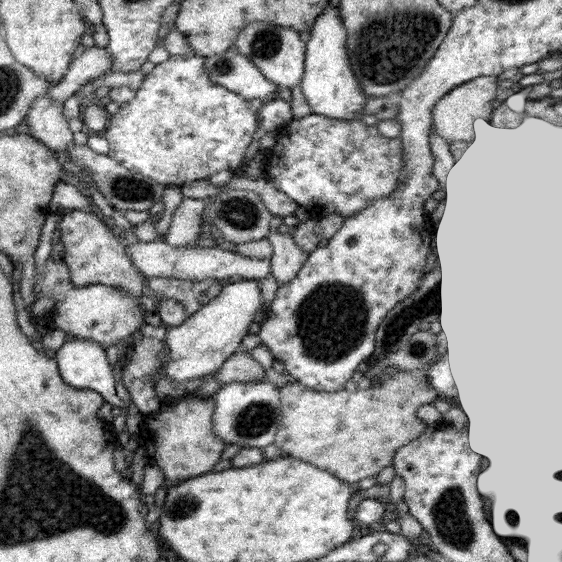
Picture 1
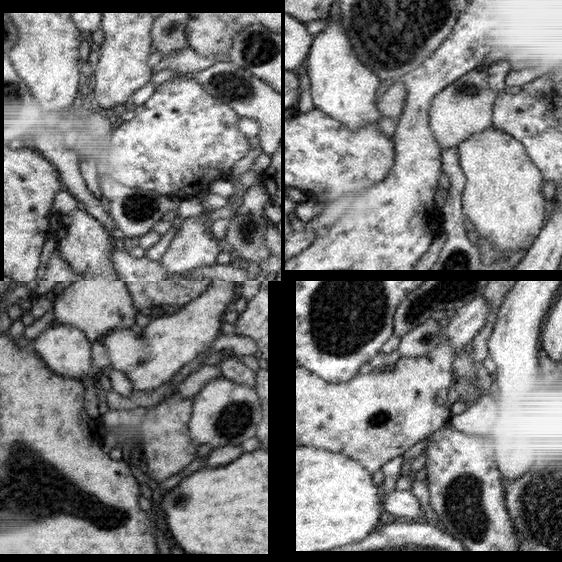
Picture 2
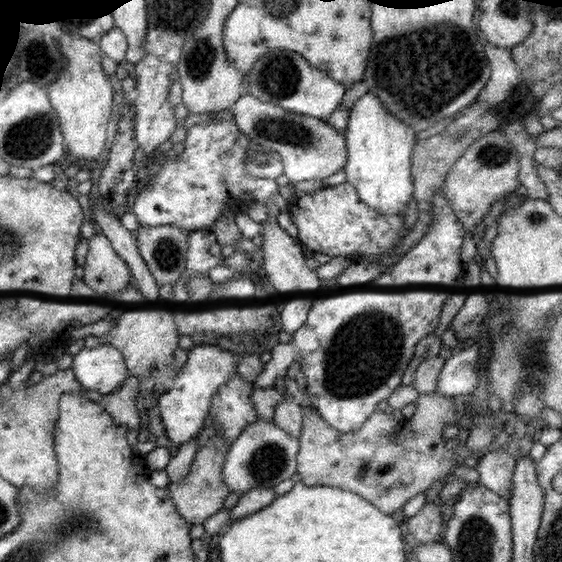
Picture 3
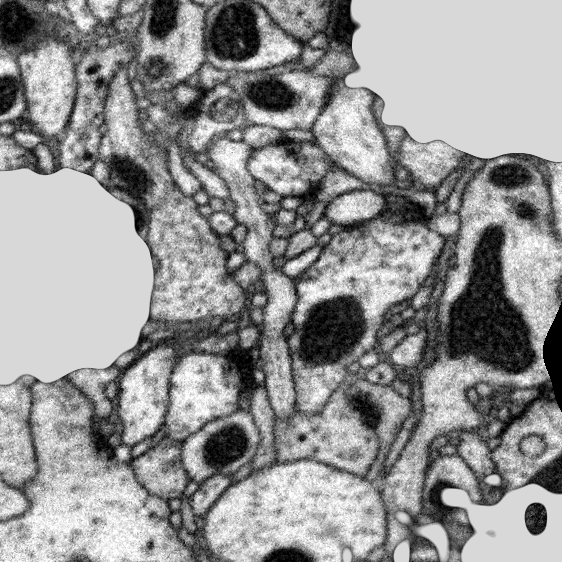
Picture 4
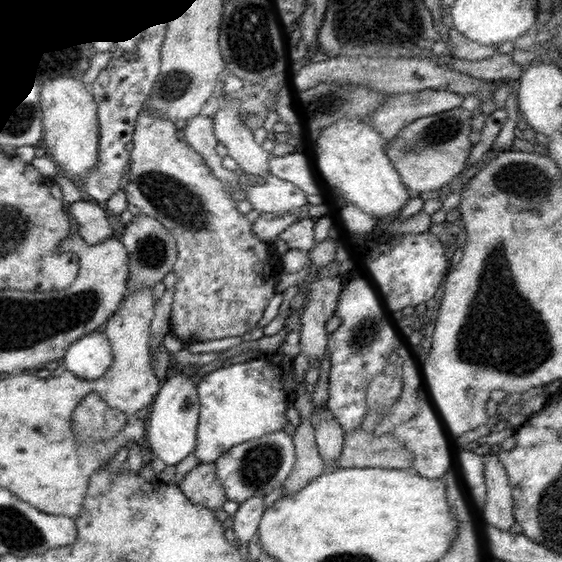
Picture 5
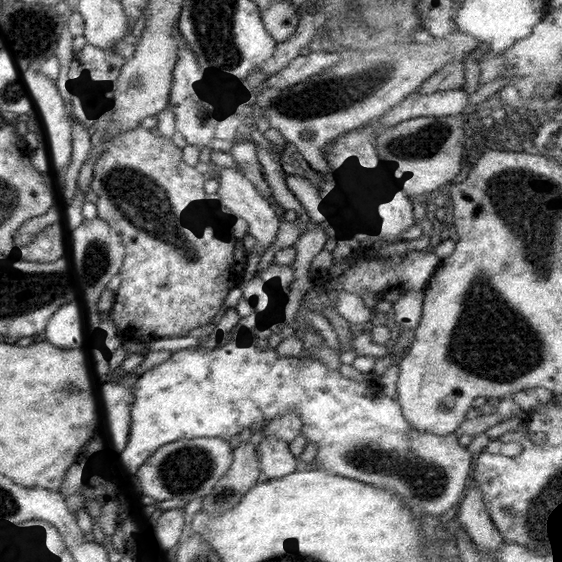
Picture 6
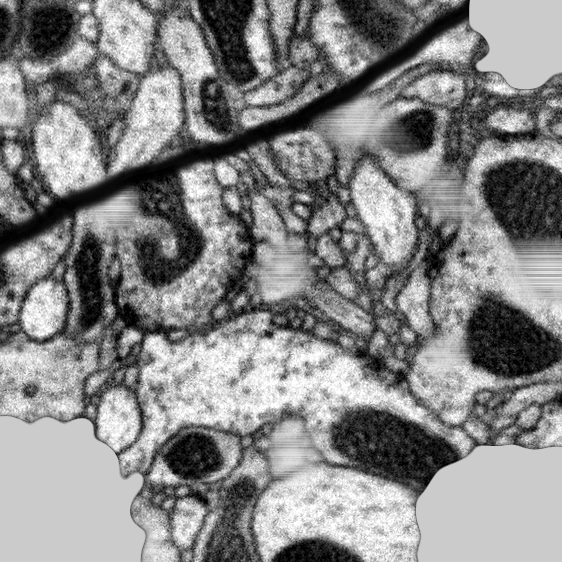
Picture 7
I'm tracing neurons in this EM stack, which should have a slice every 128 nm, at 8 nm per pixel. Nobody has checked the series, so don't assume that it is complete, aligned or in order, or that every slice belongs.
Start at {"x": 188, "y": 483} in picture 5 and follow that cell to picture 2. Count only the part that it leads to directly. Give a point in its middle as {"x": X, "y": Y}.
{"x": 165, "y": 445}

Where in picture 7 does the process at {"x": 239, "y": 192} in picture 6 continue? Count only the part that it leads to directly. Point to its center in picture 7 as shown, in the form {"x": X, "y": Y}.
{"x": 267, "y": 227}

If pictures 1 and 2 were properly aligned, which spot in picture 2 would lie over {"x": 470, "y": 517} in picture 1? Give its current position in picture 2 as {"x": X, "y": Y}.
{"x": 485, "y": 506}

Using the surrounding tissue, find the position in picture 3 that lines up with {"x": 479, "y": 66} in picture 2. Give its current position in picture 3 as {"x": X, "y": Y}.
{"x": 510, "y": 121}

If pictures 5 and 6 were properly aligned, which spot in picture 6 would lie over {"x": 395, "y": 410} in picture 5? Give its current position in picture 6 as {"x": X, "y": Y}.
{"x": 340, "y": 415}

